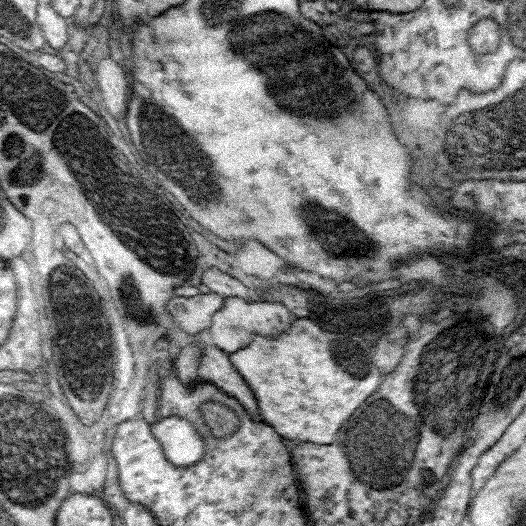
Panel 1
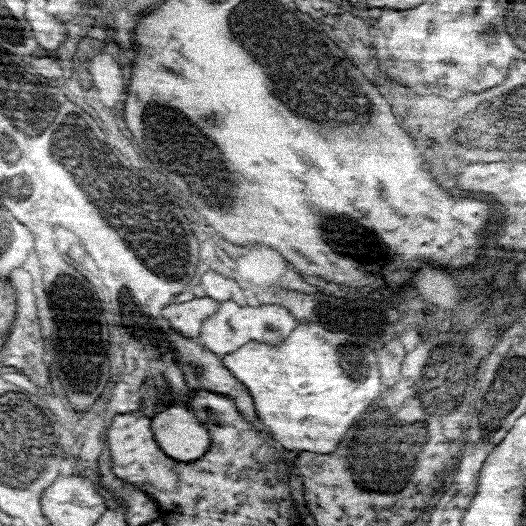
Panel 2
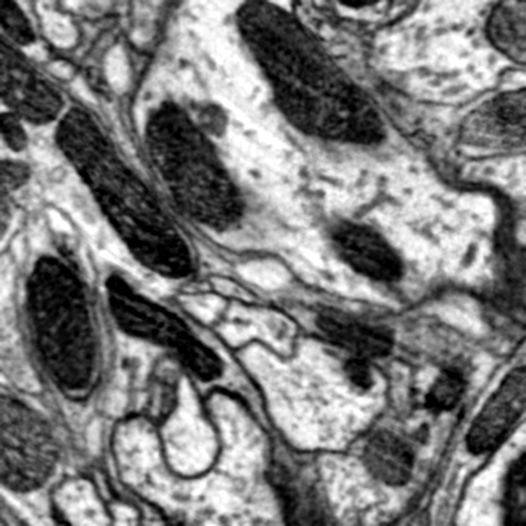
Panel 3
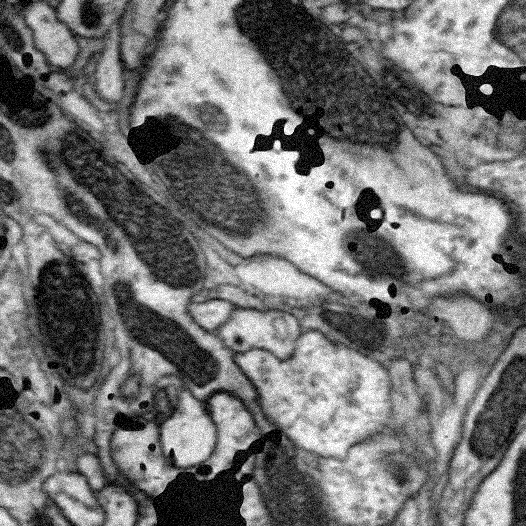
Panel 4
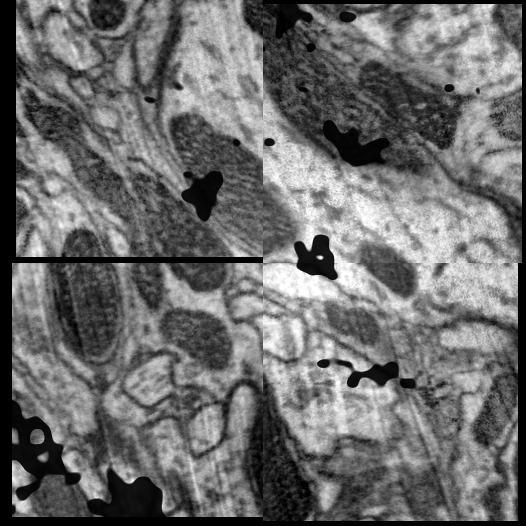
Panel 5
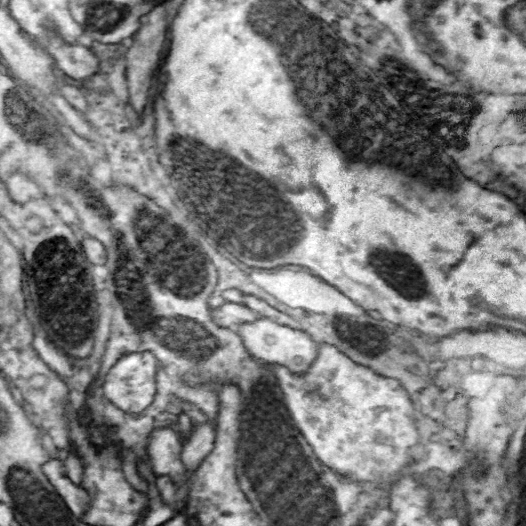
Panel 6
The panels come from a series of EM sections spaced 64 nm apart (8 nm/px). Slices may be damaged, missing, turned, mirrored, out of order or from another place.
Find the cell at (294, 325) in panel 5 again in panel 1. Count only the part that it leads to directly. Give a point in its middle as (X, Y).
(232, 329)

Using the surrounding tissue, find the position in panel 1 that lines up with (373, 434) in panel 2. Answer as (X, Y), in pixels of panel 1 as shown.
(374, 427)

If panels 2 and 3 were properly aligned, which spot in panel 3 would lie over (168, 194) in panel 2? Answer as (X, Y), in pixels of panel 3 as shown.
(159, 199)

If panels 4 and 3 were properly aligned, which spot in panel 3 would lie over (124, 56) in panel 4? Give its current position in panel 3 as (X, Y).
(135, 47)

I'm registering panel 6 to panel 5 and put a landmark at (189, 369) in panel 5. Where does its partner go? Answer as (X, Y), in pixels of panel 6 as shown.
(170, 373)

